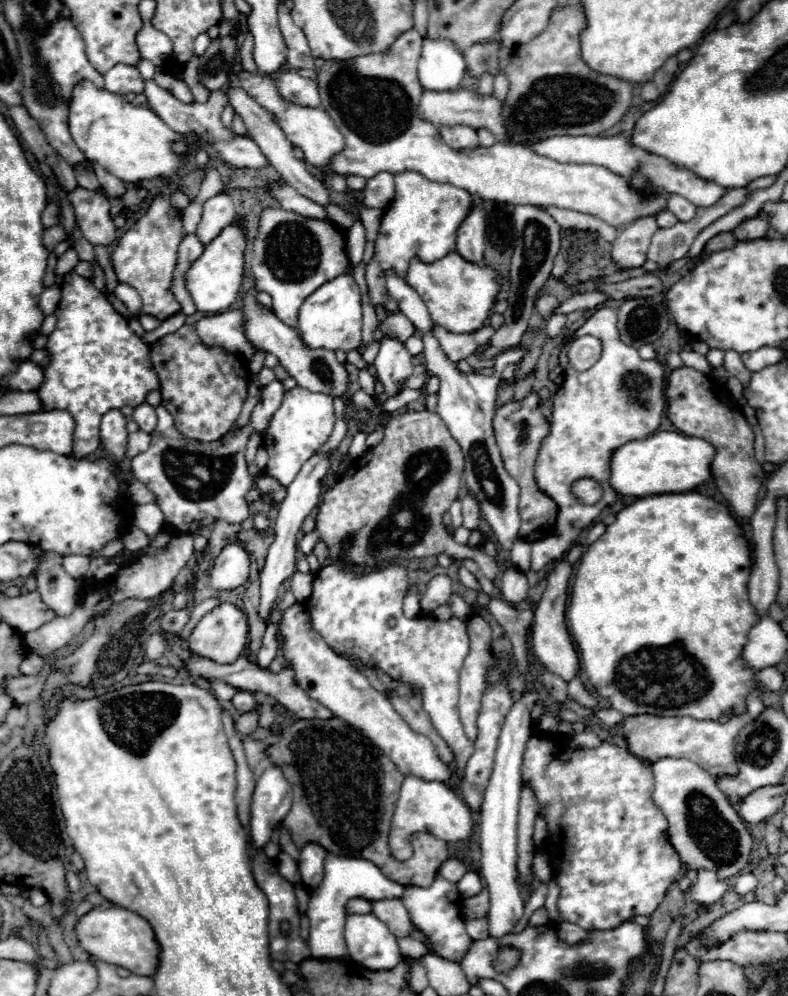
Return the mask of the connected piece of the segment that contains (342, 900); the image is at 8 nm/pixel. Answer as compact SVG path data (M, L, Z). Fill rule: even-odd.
M328 854L324 860L324 880L320 882L320 886L312 892L312 910L310 910L310 902L308 902L308 918L312 916L310 922L310 936L308 936L308 944L312 950L314 958L330 958L330 960L346 960L348 958L348 950L346 950L346 942L344 942L344 906L350 898L366 898L366 900L384 900L384 898L400 898L404 892L404 886L398 882L392 882L390 878L386 878L380 868L376 864L372 864L370 860L364 858L348 858L348 856L336 856L336 854Z

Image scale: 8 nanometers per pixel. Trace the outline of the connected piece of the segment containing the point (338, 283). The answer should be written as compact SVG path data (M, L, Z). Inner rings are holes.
M336 276L312 292L300 308L298 330L306 346L350 352L362 344L362 294L354 276Z

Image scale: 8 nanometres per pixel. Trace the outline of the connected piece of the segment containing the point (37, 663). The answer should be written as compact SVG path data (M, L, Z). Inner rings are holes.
M28 654L26 660L24 660L22 666L20 666L20 672L22 672L22 674L38 674L38 670L42 668L42 664L44 664L44 658L42 658L42 656Z

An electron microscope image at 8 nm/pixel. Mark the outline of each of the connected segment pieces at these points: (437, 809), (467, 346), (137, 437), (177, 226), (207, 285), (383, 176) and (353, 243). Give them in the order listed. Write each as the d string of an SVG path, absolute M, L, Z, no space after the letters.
M404 776L400 798L394 810L392 818L392 828L390 828L390 850L396 860L402 862L402 840L410 840L412 834L416 832L430 832L440 840L454 842L466 846L472 836L472 810L466 806L462 798L458 798L446 784L440 782L428 782L420 780L418 776Z
M432 326L432 336L436 336L442 350L452 362L466 360L470 354L484 348L484 344L488 344L488 340L492 338L492 332L492 326L482 326L480 330L470 334L452 334L440 326Z
M138 430L138 432L134 432L134 434L128 434L126 456L128 456L128 458L134 458L136 454L144 452L144 450L148 448L148 444L150 444L150 434L146 434L146 432L142 432L142 430Z
M158 196L146 216L134 222L134 226L118 240L114 254L112 254L112 264L116 270L116 276L120 282L130 284L138 290L142 296L142 314L152 314L160 320L166 320L180 312L180 304L176 302L174 294L170 292L170 282L172 282L172 272L176 266L176 250L180 240L184 238L182 234L182 222L174 216L168 198Z
M230 224L204 248L202 256L192 264L192 268L186 274L186 286L200 312L210 314L224 312L236 300L244 278L244 252L246 252L244 230L236 224Z
M380 172L368 180L368 186L364 188L362 204L368 208L384 210L390 204L392 196L394 196L394 176L388 172Z
M356 220L352 224L352 228L348 230L348 256L362 256L364 254L364 242L366 242L366 236L364 236L364 226L360 220Z

